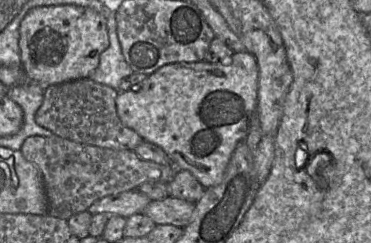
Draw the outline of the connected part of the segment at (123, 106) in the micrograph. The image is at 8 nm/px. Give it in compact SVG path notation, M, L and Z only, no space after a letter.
M236 51L215 63L166 64L129 90L119 91L115 103L126 127L161 147L178 170L189 171L207 189L223 180L235 147L247 135L257 97L256 60L247 51Z

